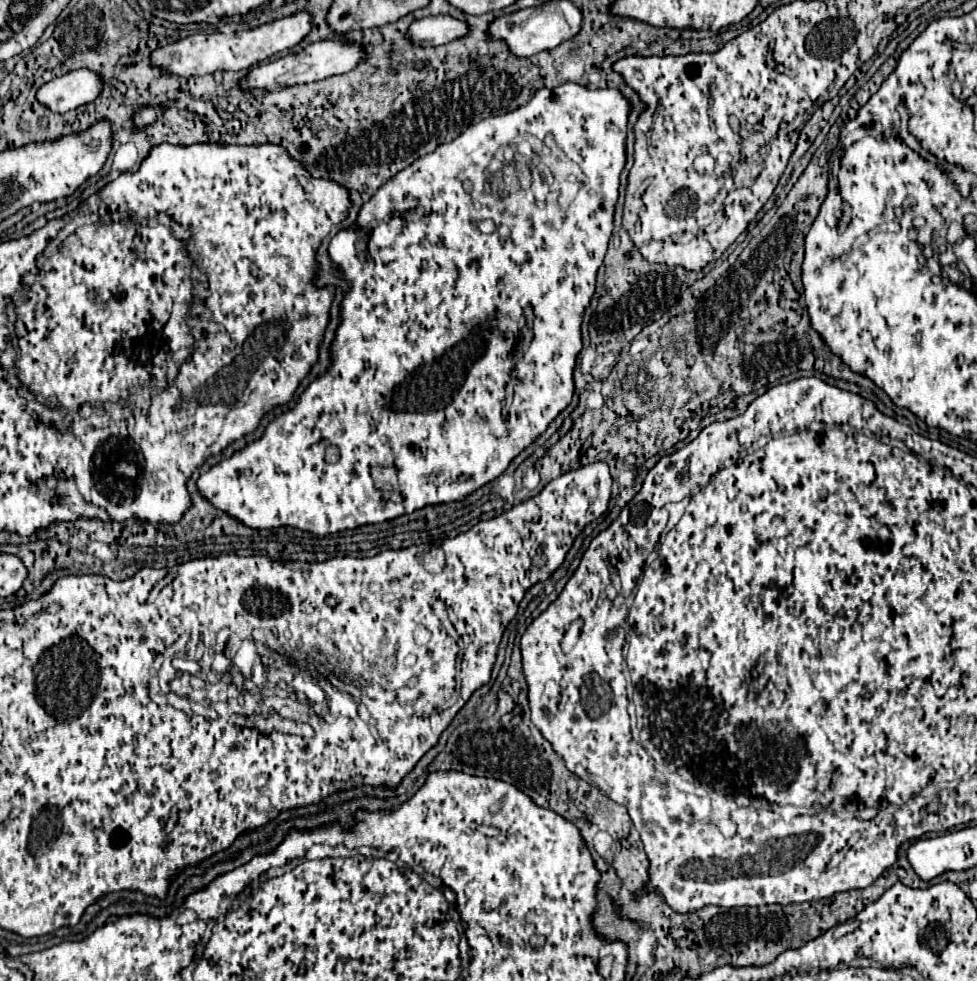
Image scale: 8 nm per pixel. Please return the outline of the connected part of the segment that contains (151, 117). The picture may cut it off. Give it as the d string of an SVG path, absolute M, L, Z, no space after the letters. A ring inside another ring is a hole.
M149 107L141 109L141 111L139 111L139 113L135 113L135 117L133 117L135 125L139 125L139 127L149 125L149 123L153 123L155 119L157 119L157 109L149 109Z

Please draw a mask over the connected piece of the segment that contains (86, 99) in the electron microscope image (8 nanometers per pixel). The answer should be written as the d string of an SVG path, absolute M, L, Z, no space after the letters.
M77 69L55 77L37 91L37 99L55 113L67 113L95 101L103 91L103 79L95 71Z

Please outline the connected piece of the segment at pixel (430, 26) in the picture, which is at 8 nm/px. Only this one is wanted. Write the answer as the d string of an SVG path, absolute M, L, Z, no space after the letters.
M437 15L413 21L409 27L411 41L421 47L437 47L443 43L451 43L453 39L463 39L469 35L469 25L451 15Z

